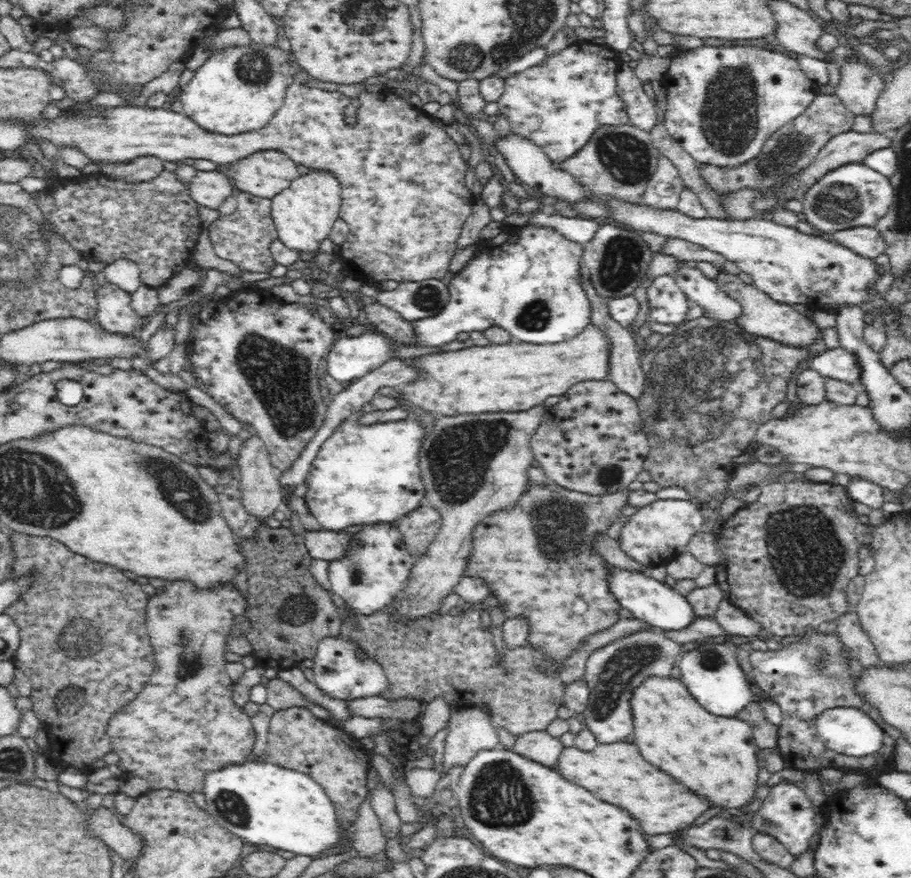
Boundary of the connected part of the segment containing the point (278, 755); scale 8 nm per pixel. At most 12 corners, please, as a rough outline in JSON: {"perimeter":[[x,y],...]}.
{"perimeter":[[308,707],[276,711],[264,754],[310,775],[339,824],[366,798],[367,744]]}

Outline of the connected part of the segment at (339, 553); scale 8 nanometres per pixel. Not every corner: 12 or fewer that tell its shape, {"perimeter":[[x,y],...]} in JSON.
{"perimeter":[[306,531],[312,559],[344,558],[352,536],[341,531]]}

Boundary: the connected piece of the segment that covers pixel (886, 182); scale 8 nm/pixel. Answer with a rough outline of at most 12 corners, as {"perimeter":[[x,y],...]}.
{"perimeter":[[861,163],[822,176],[802,219],[831,233],[874,227],[893,202],[889,178]]}

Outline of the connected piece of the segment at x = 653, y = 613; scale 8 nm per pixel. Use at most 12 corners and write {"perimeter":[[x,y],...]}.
{"perimeter":[[610,566],[616,601],[663,631],[696,618],[676,589],[650,574]]}

